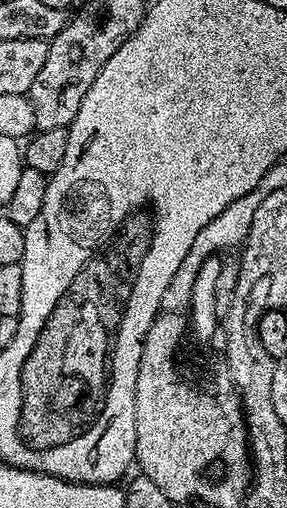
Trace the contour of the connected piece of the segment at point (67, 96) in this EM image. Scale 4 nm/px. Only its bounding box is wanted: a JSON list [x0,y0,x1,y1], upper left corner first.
[26,32,100,130]

